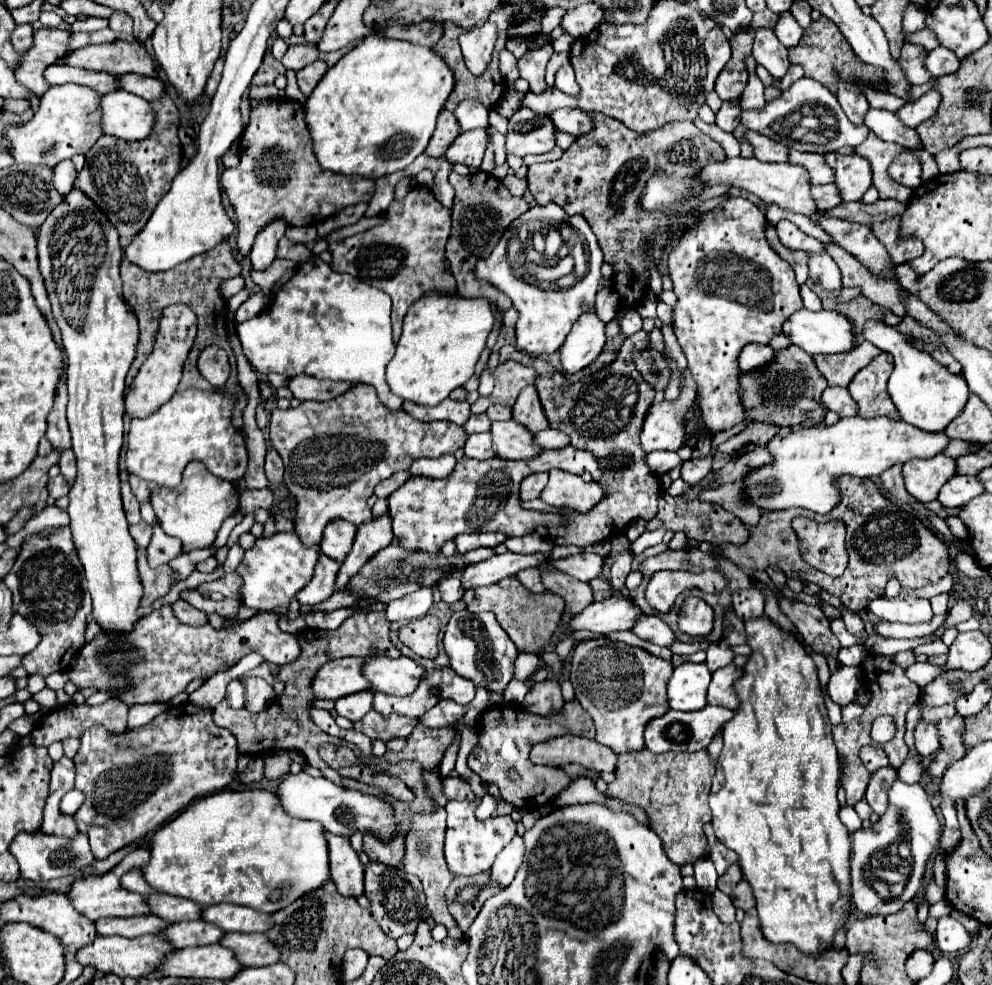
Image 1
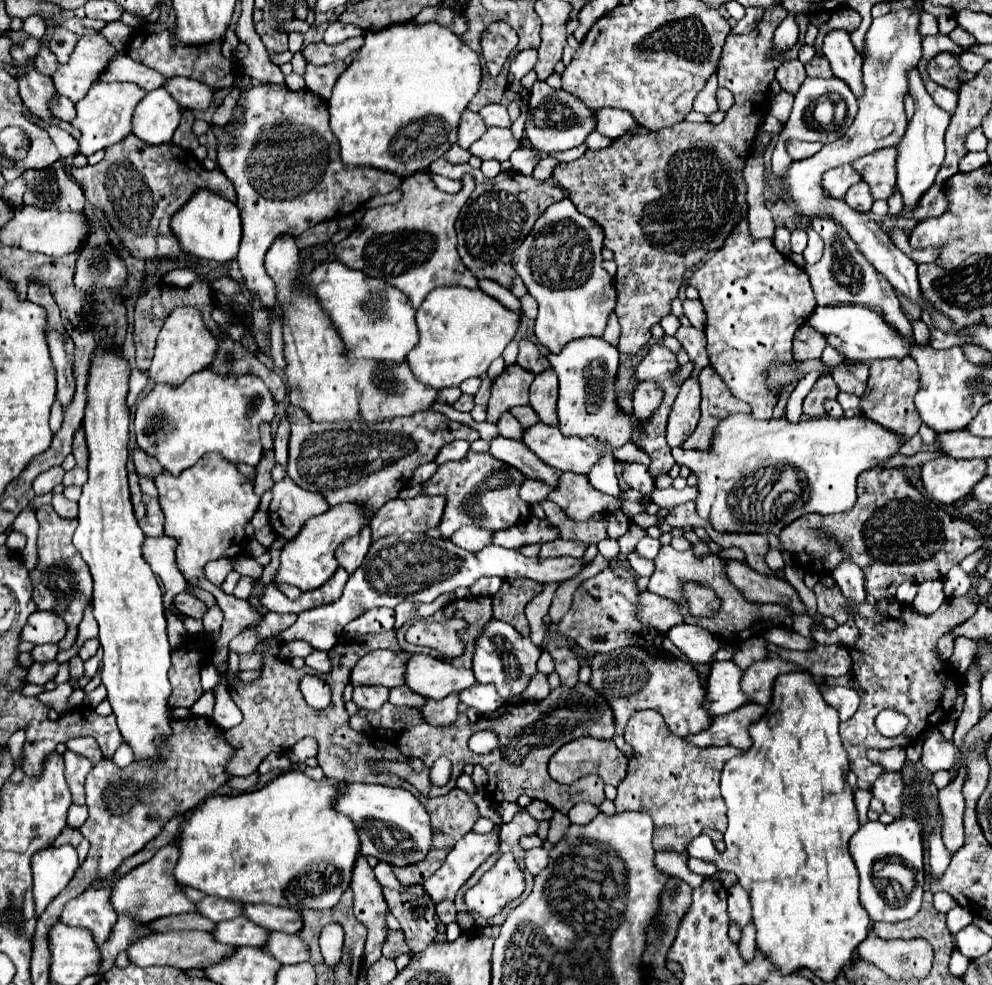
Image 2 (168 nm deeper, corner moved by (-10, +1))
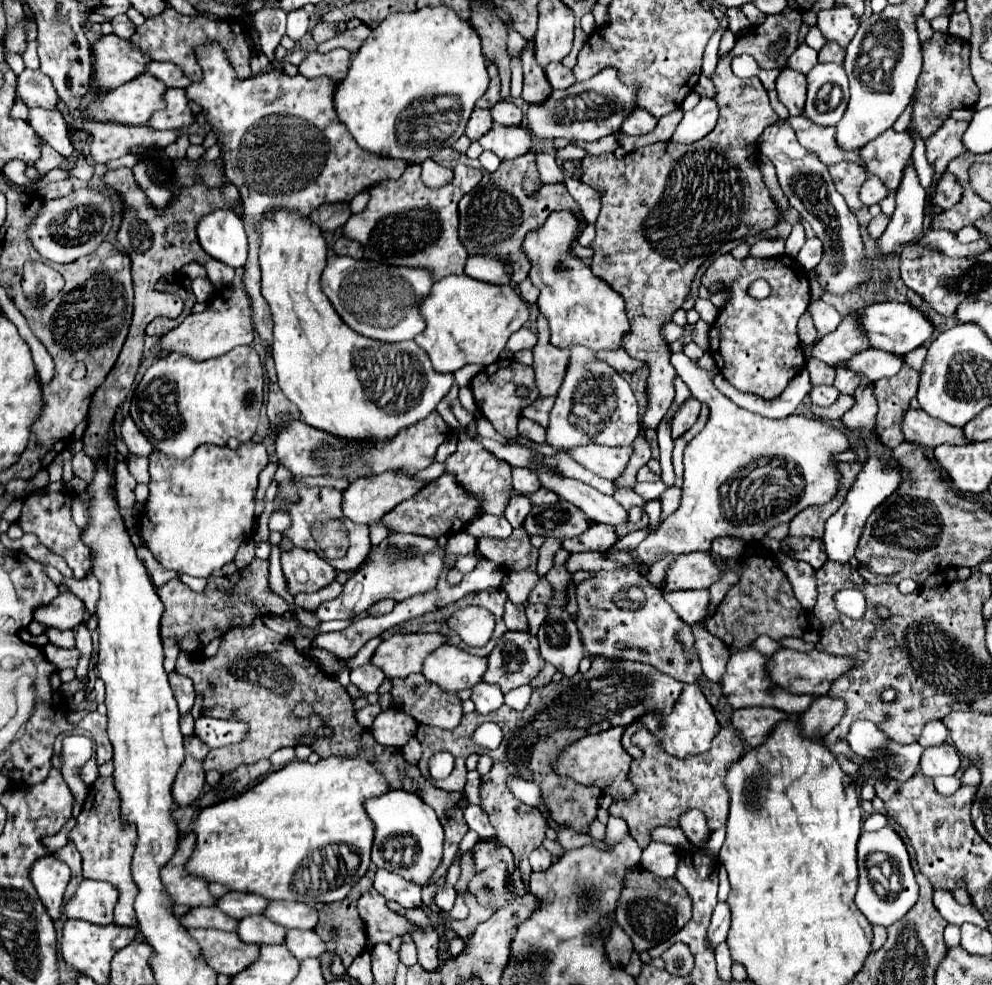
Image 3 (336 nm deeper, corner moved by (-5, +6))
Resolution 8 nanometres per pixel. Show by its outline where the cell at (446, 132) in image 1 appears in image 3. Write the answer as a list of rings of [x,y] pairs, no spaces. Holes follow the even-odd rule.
[[[475,109],[465,127],[465,135],[471,141],[477,141],[481,135],[485,135],[491,129],[491,125],[493,125],[493,119],[489,115],[489,109]]]

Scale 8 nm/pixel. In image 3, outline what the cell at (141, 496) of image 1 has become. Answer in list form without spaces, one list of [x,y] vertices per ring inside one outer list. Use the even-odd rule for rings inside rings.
[[[127,417],[127,419],[123,421],[123,427],[121,427],[121,439],[125,441],[129,453],[135,455],[135,457],[149,457],[149,455],[153,453],[151,443],[139,433],[139,429],[135,427],[135,423],[133,423],[131,417]]]

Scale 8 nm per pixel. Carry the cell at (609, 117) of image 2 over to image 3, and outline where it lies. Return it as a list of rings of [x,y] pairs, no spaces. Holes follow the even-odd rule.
[[[637,107],[637,109],[631,111],[631,115],[627,115],[627,119],[623,121],[621,131],[625,135],[645,135],[645,133],[653,131],[655,125],[657,125],[657,119],[651,113]]]

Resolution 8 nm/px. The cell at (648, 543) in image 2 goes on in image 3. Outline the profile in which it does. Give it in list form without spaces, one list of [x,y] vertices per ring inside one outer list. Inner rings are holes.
[[[659,499],[649,501],[649,503],[645,505],[645,513],[647,513],[647,517],[649,517],[647,531],[649,531],[649,535],[651,535],[651,533],[655,533],[655,531],[659,529],[659,525],[661,525],[661,505],[659,505]]]

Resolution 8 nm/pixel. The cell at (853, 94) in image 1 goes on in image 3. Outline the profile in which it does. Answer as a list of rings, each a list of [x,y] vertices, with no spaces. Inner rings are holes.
[[[833,7],[817,15],[817,27],[827,41],[835,41],[839,47],[847,49],[847,43],[851,43],[859,23],[853,19],[853,13],[849,9]]]

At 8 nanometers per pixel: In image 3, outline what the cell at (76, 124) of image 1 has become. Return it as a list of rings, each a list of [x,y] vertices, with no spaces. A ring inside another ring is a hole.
[[[139,75],[121,87],[97,95],[95,101],[87,103],[87,115],[101,123],[123,123],[123,125],[145,125],[153,111],[163,107],[161,95],[167,87],[151,75]]]

